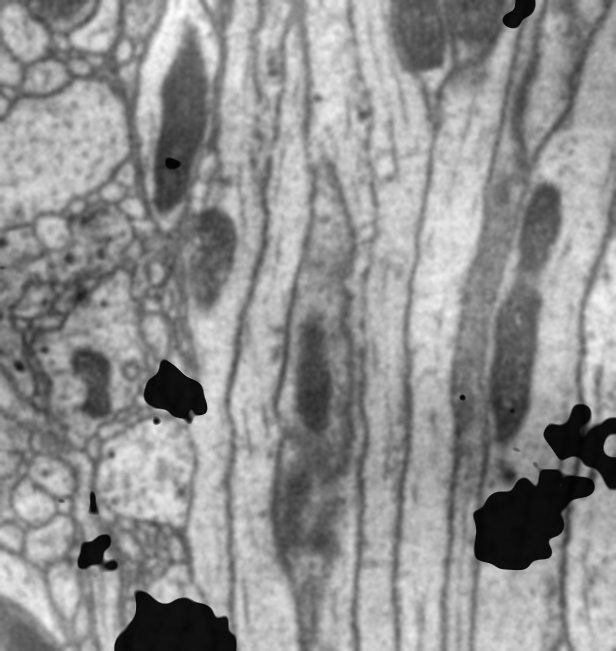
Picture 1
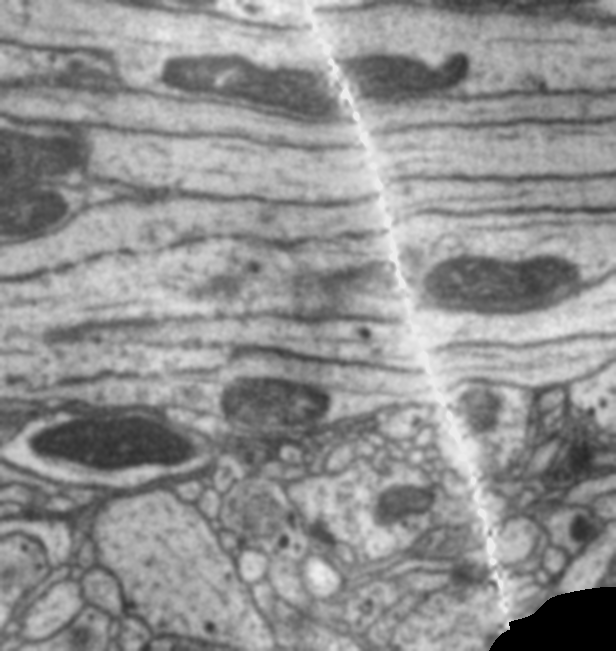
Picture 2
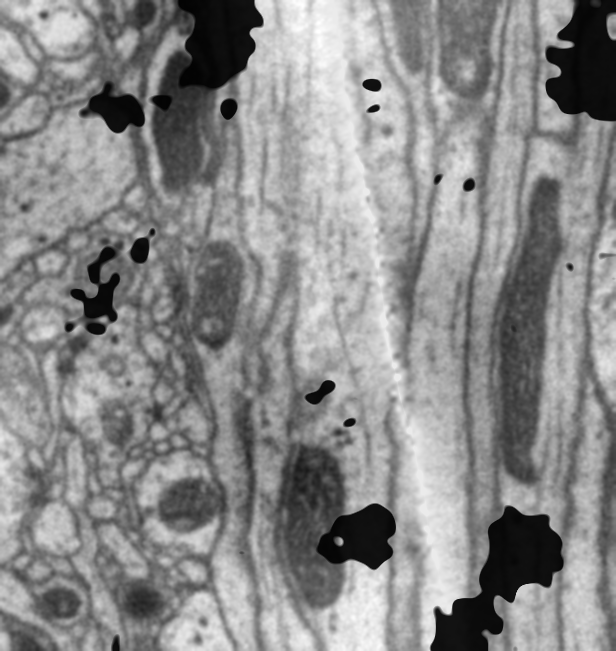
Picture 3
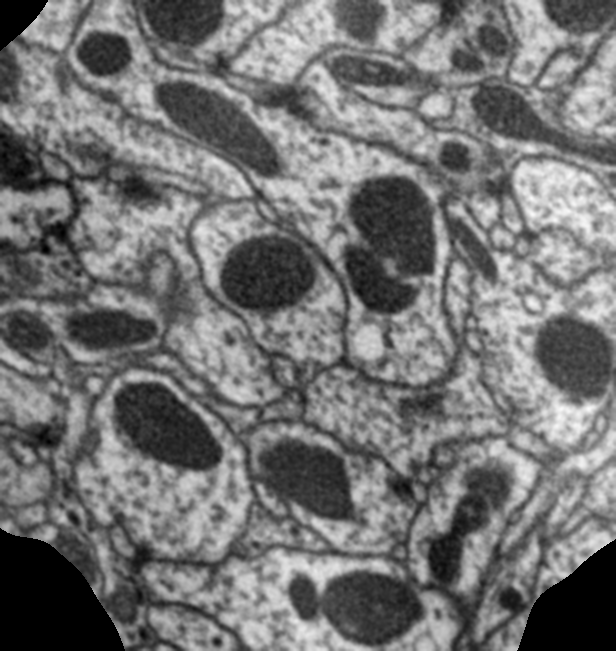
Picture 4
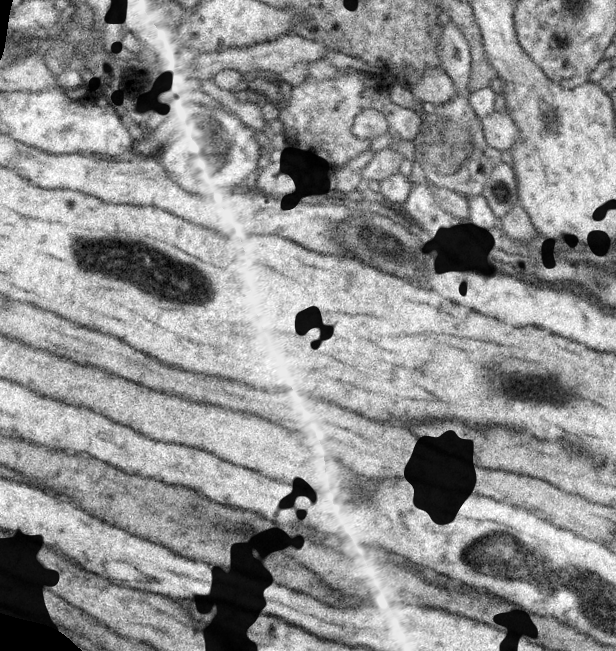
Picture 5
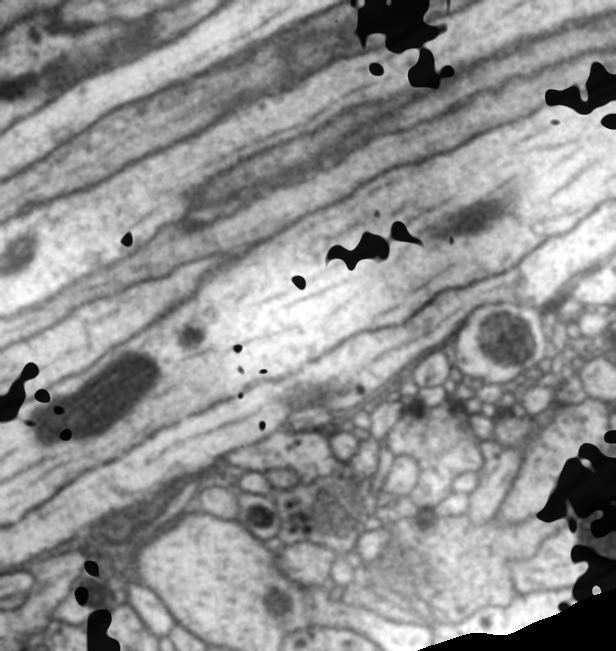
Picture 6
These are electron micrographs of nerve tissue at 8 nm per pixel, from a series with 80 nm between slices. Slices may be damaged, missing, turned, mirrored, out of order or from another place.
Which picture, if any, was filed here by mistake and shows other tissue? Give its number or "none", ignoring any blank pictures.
4

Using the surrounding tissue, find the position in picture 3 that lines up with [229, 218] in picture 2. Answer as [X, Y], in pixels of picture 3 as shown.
[396, 239]

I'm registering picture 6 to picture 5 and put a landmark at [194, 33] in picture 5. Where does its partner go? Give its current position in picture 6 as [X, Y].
[593, 414]

